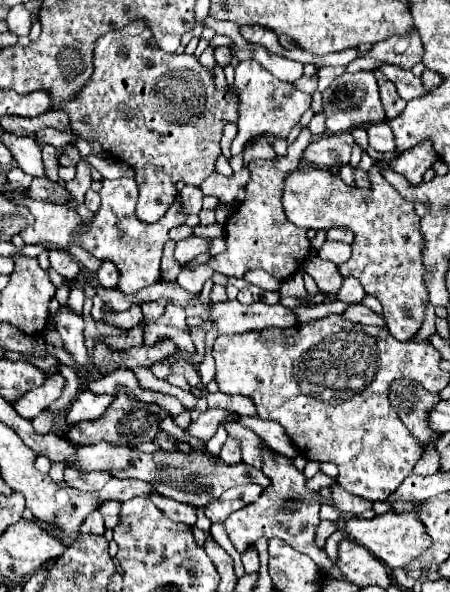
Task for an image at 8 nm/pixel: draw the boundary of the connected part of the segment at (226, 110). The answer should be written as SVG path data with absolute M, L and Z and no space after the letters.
M135 18L121 30L111 30L101 36L95 46L95 70L87 86L69 102L61 102L69 114L73 130L89 142L99 142L107 154L129 164L135 170L139 186L137 216L143 222L157 222L173 204L177 190L175 182L201 186L215 172L215 160L221 156L219 140L225 124L237 124L237 92L229 86L227 92L215 88L213 72L203 68L193 54L165 54L153 40L149 26Z

